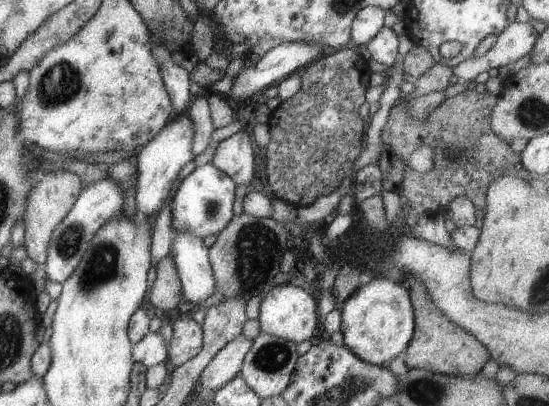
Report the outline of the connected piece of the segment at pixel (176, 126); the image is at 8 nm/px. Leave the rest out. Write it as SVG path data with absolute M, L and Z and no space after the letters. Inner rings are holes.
M187 112L173 116L166 126L149 142L146 143L139 152L136 160L136 186L134 200L136 212L142 213L147 222L154 219L159 212L161 204L174 186L179 170L191 160L190 142L194 135L194 125Z

